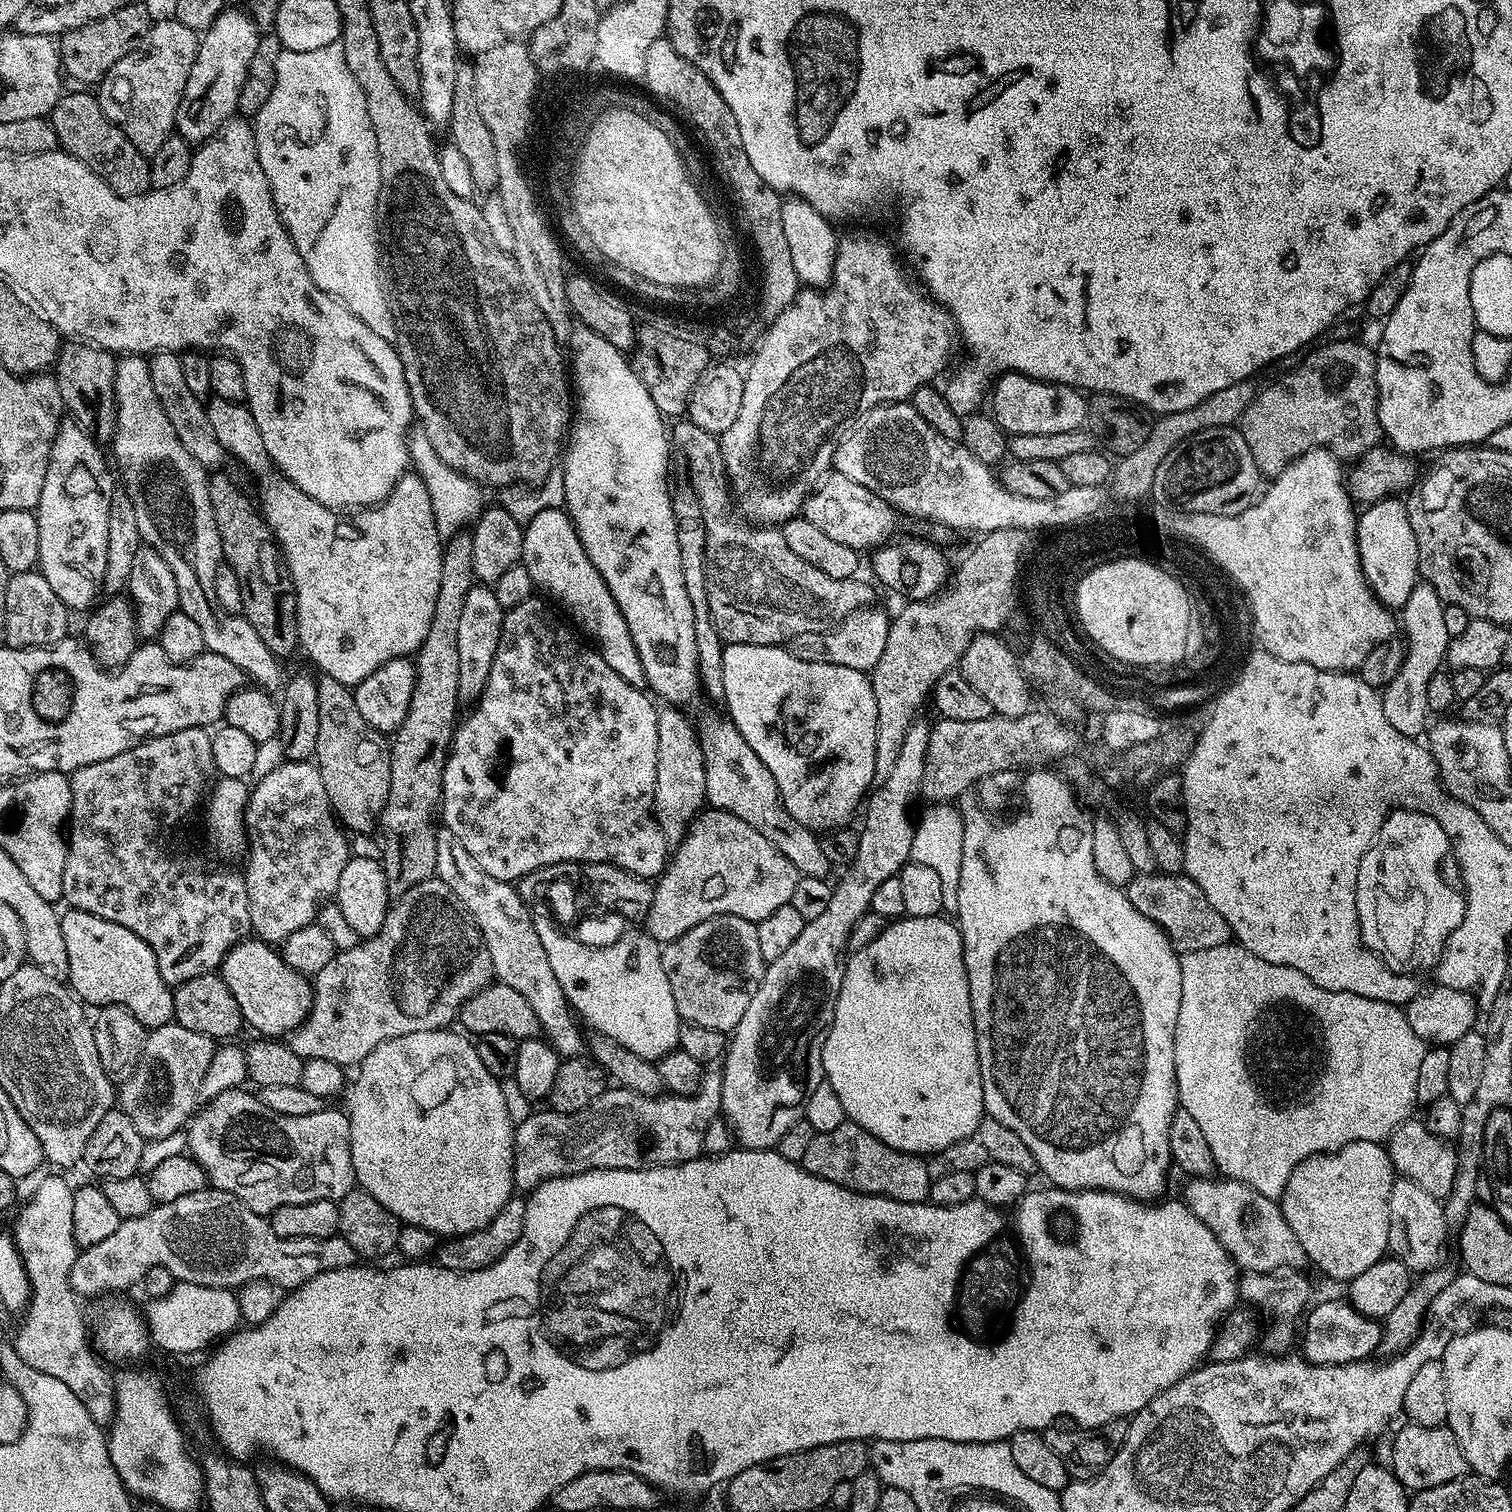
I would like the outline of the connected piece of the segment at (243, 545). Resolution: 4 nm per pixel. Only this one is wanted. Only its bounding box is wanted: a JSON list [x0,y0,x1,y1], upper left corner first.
[208,475,300,658]

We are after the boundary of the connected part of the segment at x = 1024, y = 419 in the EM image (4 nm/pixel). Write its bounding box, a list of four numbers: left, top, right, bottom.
[991,372,1088,434]

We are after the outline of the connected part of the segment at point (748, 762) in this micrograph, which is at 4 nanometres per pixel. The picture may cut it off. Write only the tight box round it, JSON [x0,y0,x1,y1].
[699,716,830,877]

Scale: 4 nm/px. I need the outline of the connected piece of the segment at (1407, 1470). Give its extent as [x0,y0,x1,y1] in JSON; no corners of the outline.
[1392,1422,1469,1493]

